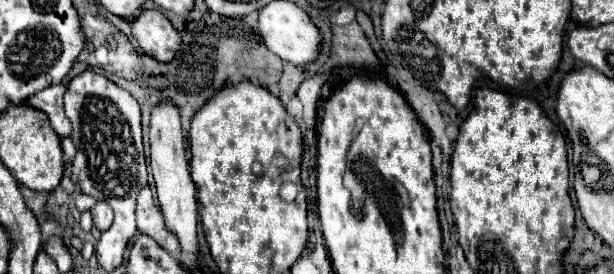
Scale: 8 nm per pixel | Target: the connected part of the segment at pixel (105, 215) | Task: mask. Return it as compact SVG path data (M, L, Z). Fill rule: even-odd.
M96 202L96 204L92 206L90 214L92 214L94 226L96 226L100 232L104 232L104 230L110 228L110 224L112 224L112 208L110 208L106 202Z

